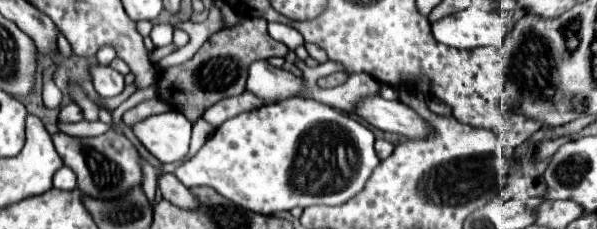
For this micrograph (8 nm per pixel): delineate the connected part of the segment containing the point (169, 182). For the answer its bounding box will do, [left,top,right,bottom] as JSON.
[159,173,195,209]

